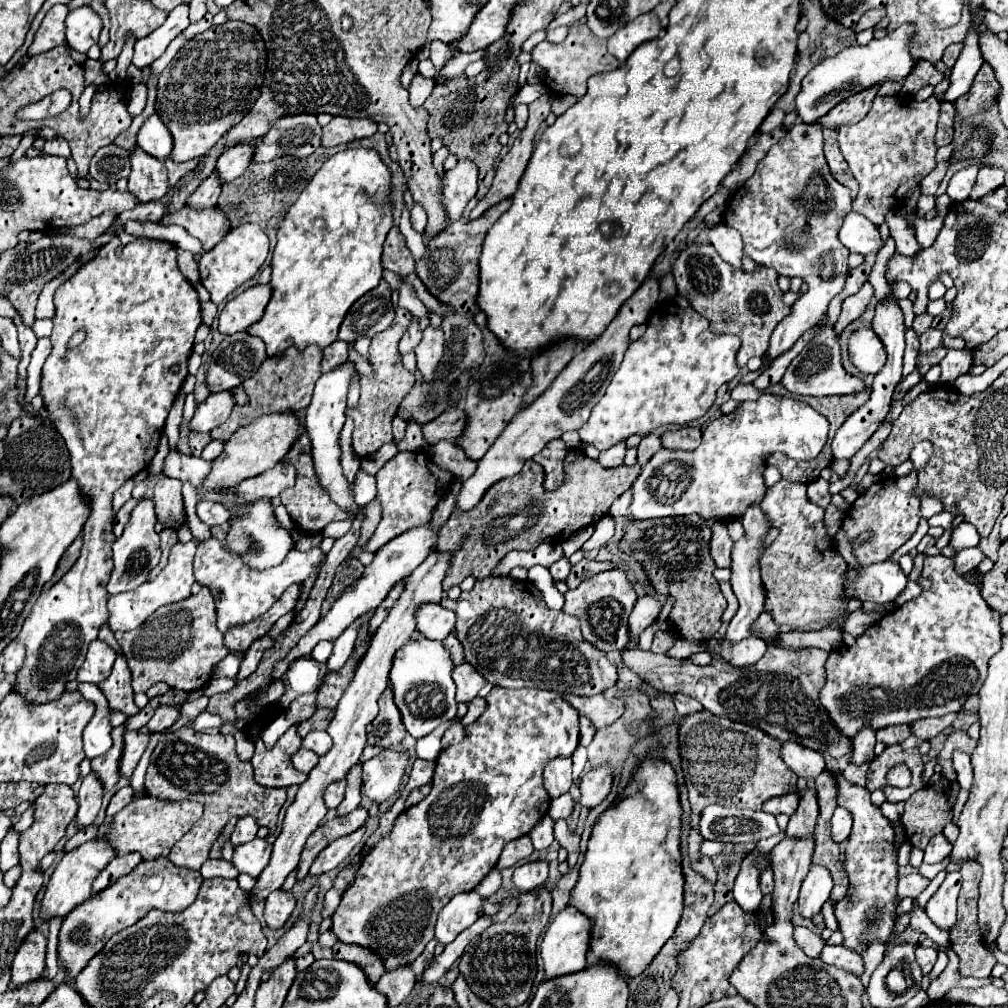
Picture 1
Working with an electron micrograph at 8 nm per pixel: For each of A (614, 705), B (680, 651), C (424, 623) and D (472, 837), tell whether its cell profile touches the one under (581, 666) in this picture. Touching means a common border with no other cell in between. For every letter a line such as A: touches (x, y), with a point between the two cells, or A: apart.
A: touches (581, 695)
B: apart
C: touches (452, 611)
D: touches (530, 688)

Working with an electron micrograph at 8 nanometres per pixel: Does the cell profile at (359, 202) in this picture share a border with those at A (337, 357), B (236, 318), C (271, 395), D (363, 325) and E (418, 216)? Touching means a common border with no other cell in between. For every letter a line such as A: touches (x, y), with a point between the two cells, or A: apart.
A: touches (330, 344)
B: touches (264, 308)
C: touches (296, 349)
D: touches (352, 304)
E: apart

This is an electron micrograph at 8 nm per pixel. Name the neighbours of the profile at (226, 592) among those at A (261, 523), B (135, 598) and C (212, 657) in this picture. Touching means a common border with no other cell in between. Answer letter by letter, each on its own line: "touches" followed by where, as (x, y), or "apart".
A: touches (256, 568)
B: touches (193, 563)
C: touches (216, 618)

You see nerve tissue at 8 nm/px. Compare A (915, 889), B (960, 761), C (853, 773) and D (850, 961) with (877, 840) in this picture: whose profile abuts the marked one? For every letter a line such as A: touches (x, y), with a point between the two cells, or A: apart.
A: touches (896, 888)
B: apart
C: touches (851, 783)
D: touches (851, 949)

